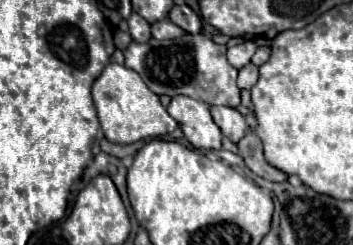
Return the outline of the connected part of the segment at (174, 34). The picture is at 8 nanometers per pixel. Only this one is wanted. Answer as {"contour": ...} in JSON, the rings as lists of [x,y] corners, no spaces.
{"contour":[[[162,19],[162,21],[152,25],[152,37],[154,39],[178,39],[182,35],[186,35],[186,31],[180,29],[178,25],[174,25],[170,19]]]}

